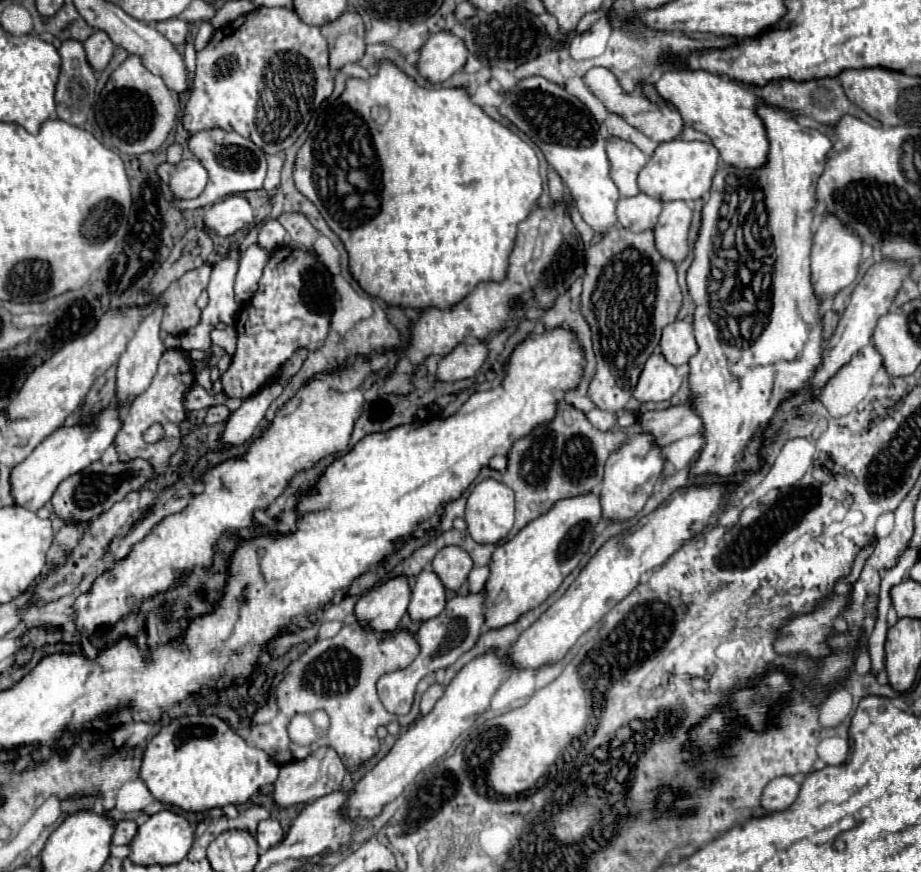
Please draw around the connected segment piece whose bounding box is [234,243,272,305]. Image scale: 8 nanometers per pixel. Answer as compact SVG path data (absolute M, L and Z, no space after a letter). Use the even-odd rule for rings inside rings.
M250 245L242 257L240 257L240 267L238 267L238 275L236 275L234 284L235 301L238 305L248 303L248 299L254 295L258 281L262 277L262 269L266 267L268 259L270 259L268 249L264 249L262 245Z

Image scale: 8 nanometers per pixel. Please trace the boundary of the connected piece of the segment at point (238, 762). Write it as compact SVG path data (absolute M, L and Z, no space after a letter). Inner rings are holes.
M208 715L192 719L198 723L162 727L144 751L140 779L154 799L188 813L204 813L214 807L242 805L258 787L276 781L278 765L262 749L248 747L226 721Z

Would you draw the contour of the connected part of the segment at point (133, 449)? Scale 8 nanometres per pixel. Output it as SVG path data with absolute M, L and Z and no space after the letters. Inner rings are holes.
M166 349L160 365L158 365L158 373L154 375L150 387L132 401L132 405L122 413L122 427L116 435L116 453L120 461L132 461L132 459L146 459L152 463L152 467L156 471L160 471L160 475L164 475L164 471L168 469L170 457L178 451L180 441L182 441L182 431L180 431L180 423L184 419L190 417L190 413L184 409L184 395L186 391L194 385L196 377L194 377L194 367L190 367L190 359L186 357L186 353L182 349ZM152 423L162 423L166 437L158 443L144 443L142 433L152 425Z

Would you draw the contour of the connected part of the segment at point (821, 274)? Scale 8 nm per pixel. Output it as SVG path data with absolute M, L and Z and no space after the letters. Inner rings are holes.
M824 215L812 245L812 285L820 301L828 295L842 291L856 279L860 257L862 257L862 239L858 239L858 235L854 235L854 231L850 231L836 215Z

